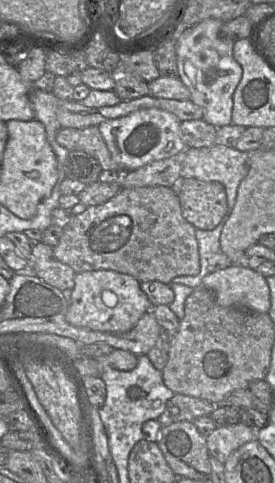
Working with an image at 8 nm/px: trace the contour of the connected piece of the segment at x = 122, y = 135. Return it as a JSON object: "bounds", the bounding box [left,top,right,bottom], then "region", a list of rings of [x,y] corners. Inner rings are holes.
{"bounds":[98,108,186,171],"region":[[[158,108],[137,110],[129,115],[98,125],[113,160],[123,171],[138,169],[150,162],[169,158],[186,149],[180,137],[181,121]]]}

